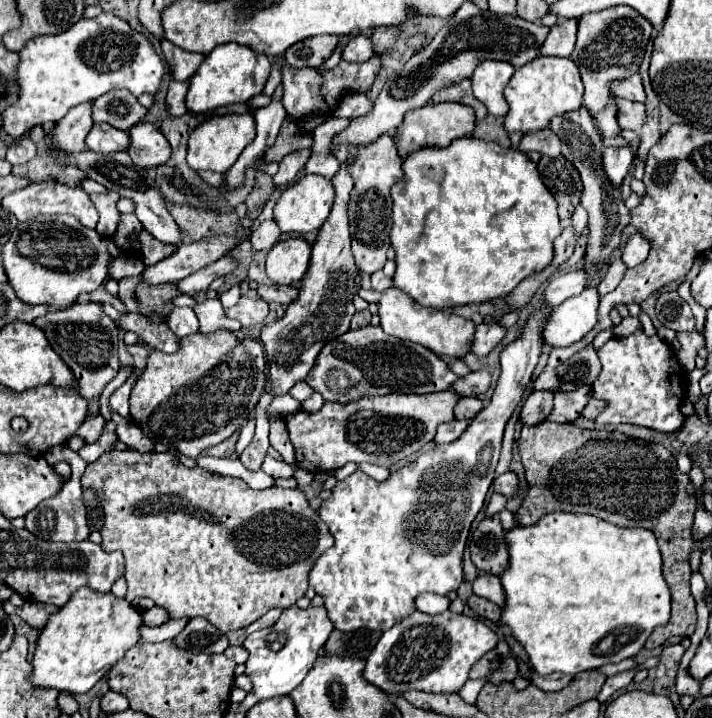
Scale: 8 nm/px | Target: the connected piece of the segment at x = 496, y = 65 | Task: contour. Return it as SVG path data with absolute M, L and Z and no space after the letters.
M484 60L476 66L472 74L472 88L474 96L488 108L492 116L506 116L508 104L504 100L502 90L506 88L508 80L512 78L514 68L502 60Z

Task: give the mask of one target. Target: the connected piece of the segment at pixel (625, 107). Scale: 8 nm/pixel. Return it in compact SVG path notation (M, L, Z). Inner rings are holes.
M614 98L618 114L618 126L620 128L628 128L628 130L638 130L646 118L646 108L642 102L632 102L632 100L622 100L622 98Z

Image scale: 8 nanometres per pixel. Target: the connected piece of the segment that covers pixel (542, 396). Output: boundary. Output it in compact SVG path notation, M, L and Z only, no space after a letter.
M538 390L538 392L532 392L524 406L522 406L522 412L520 412L520 420L526 424L526 426L534 426L538 422L542 422L550 410L552 410L552 400L554 400L554 390Z

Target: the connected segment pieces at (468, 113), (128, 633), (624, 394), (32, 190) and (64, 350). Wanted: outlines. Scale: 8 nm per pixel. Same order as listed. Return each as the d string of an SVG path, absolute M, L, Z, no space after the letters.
M444 102L444 104L428 104L416 110L410 110L404 116L404 122L398 126L394 142L398 146L398 154L402 158L406 158L408 154L420 150L420 148L446 148L452 140L462 138L462 136L470 136L474 130L474 110L470 106L464 104L454 104L454 102Z
M80 588L42 628L28 682L36 688L54 688L68 694L88 692L140 640L140 624L140 612L124 598L116 598L112 592L98 594L90 588Z
M636 330L630 336L612 336L600 350L602 372L592 384L592 396L608 402L606 410L596 418L596 424L638 424L660 432L676 432L684 426L680 412L682 398L686 396L686 372L678 364L668 342L656 334L646 336Z
M50 180L34 182L28 188L22 188L22 190L16 190L12 194L8 194L2 200L2 206L10 214L14 214L20 222L24 222L28 218L34 218L38 214L62 214L62 212L66 212L66 214L76 216L86 228L96 228L96 224L98 224L98 212L92 206L92 200L88 198L88 194L82 188L70 188L70 186L64 186L64 184L54 184Z
M88 302L88 304L76 304L68 310L52 310L42 318L36 318L34 322L38 328L46 332L46 338L60 354L60 358L66 362L66 366L72 370L76 384L86 400L98 398L104 386L118 374L120 362L118 362L118 328L116 324L104 314L100 304Z

